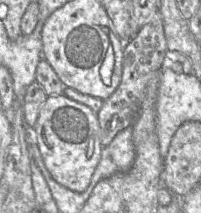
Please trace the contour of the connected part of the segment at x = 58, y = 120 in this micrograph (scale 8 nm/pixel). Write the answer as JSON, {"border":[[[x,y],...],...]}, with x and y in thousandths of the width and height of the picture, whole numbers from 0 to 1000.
{"border":[[[318,441],[249,446],[199,502],[164,601],[219,770],[259,836],[333,887],[418,901],[502,746],[512,695],[483,535]]]}

